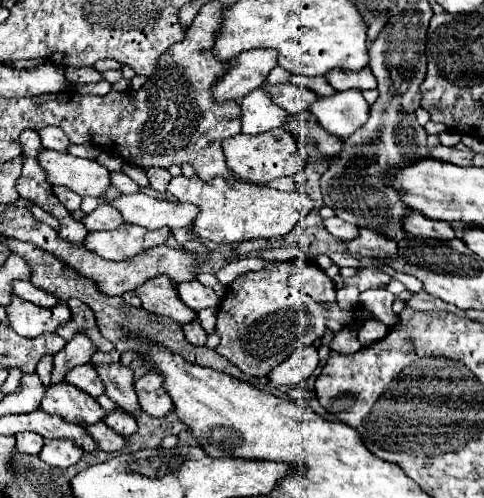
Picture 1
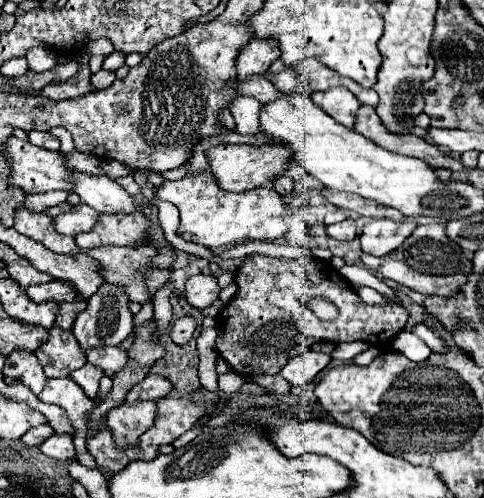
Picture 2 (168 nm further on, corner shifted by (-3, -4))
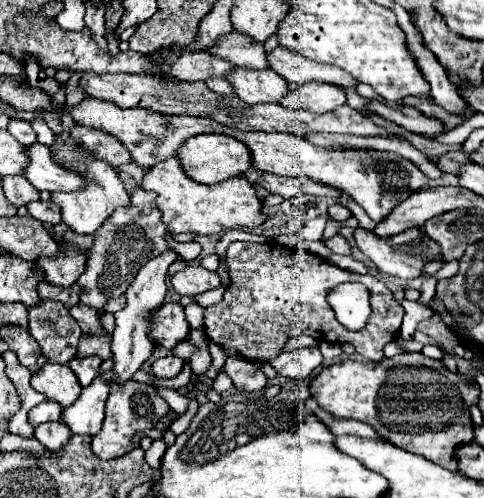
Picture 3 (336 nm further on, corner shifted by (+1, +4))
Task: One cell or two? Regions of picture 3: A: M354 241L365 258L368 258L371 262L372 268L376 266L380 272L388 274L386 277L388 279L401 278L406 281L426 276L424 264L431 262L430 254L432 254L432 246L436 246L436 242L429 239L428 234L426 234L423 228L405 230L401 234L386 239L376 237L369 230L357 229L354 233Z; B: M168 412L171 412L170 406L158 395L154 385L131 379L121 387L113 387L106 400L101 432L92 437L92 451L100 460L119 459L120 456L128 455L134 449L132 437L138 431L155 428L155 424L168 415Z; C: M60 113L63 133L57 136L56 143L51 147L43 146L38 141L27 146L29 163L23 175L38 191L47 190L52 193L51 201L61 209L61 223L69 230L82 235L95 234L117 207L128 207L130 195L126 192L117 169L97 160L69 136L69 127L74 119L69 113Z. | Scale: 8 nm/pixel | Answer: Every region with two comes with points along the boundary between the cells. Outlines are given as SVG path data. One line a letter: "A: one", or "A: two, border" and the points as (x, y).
A: one
B: one
C: two, border (51, 147), (52, 155), (58, 161), (84, 177), (84, 185), (79, 190), (52, 193)

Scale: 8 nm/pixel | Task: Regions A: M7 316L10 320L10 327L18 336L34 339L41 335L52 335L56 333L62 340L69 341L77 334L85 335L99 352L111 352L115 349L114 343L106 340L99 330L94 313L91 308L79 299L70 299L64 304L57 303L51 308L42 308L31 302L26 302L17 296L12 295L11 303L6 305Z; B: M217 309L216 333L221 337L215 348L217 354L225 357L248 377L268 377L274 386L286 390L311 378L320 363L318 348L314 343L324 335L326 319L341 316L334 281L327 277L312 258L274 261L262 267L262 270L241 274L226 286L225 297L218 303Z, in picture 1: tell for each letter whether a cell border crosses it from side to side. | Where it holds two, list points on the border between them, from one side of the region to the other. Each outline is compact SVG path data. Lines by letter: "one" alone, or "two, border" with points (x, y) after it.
A: two, border (66, 303), (65, 305), (70, 311), (70, 318), (56, 332)
B: two, border (313, 345), (305, 344), (295, 349), (268, 376)

